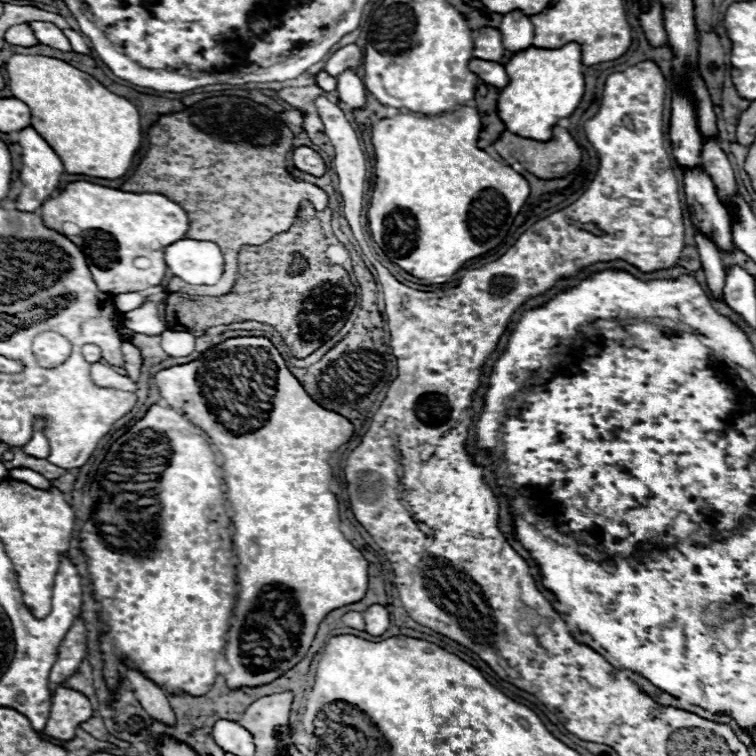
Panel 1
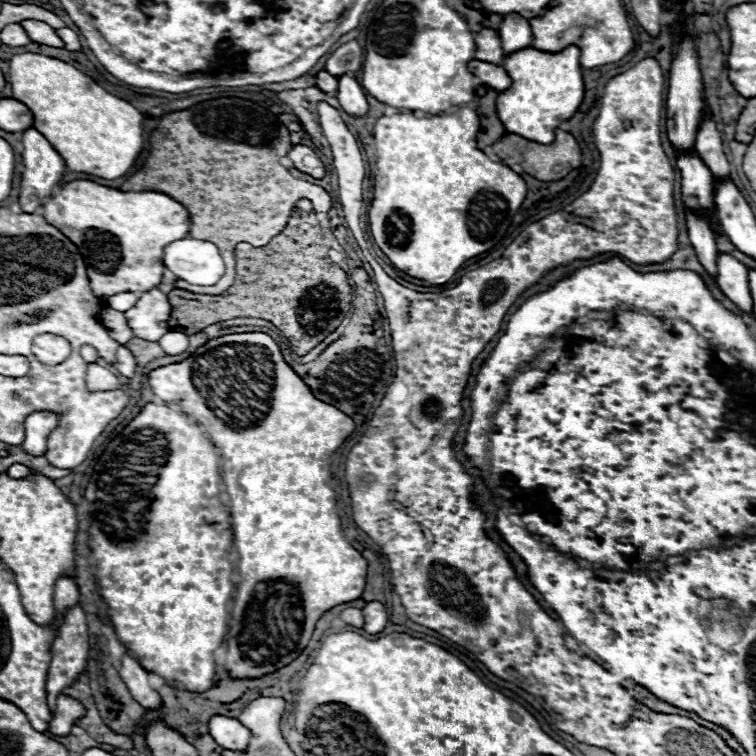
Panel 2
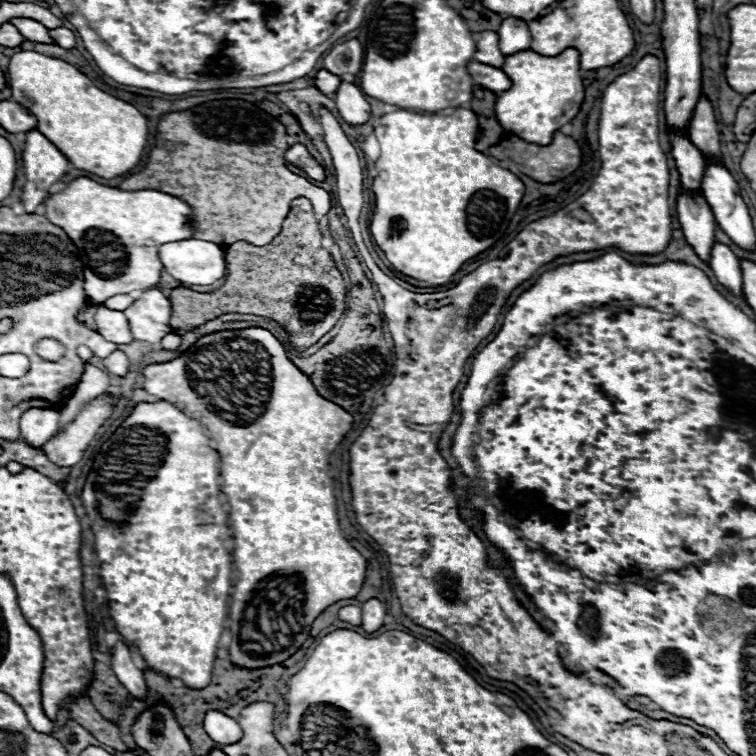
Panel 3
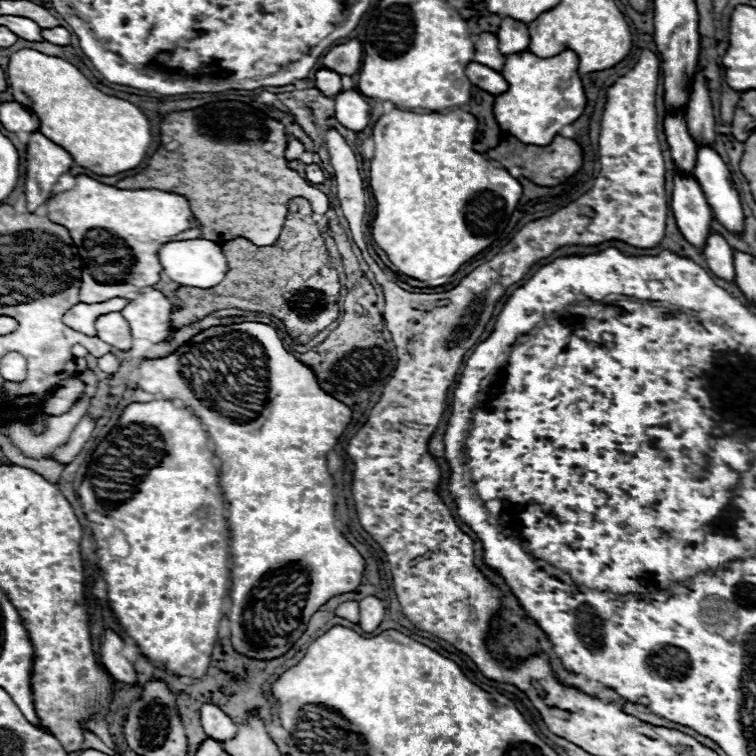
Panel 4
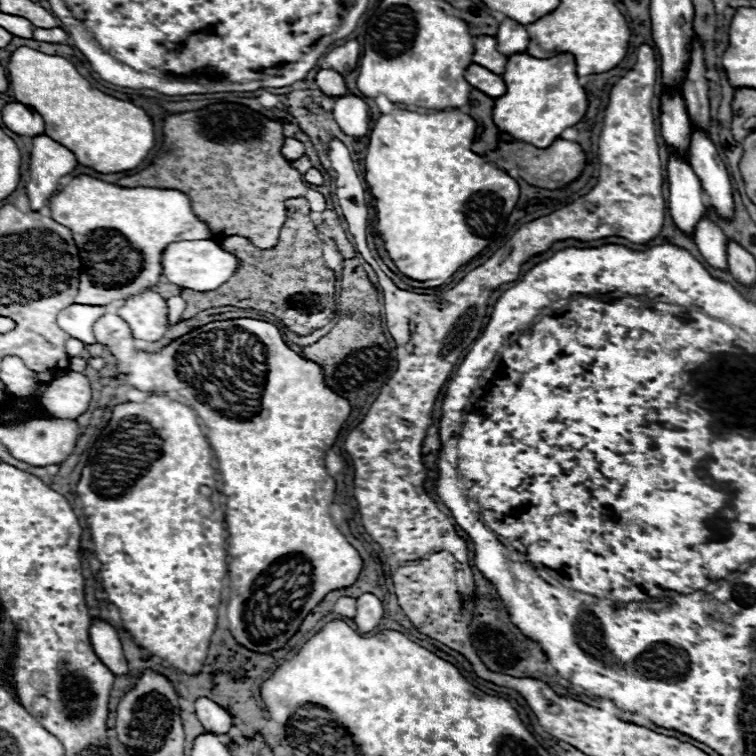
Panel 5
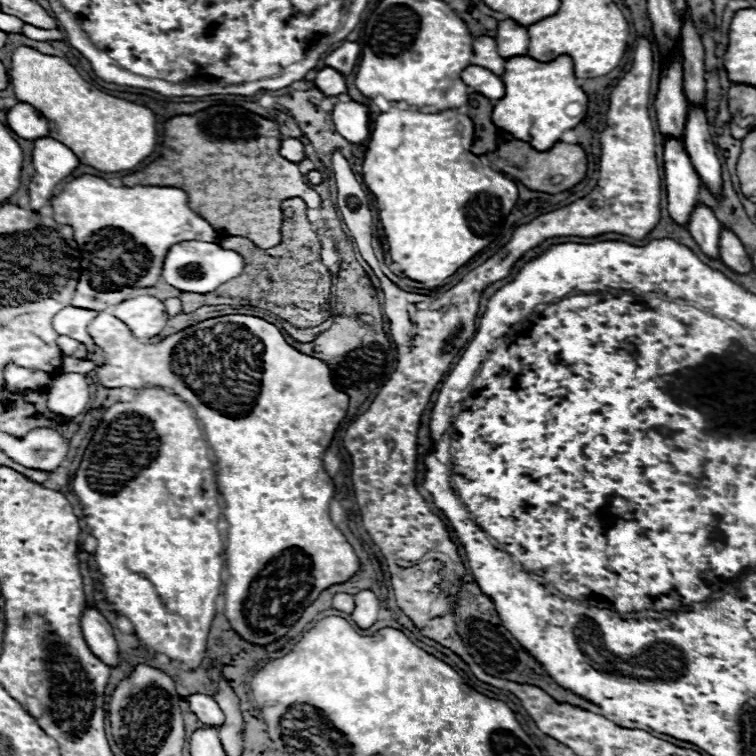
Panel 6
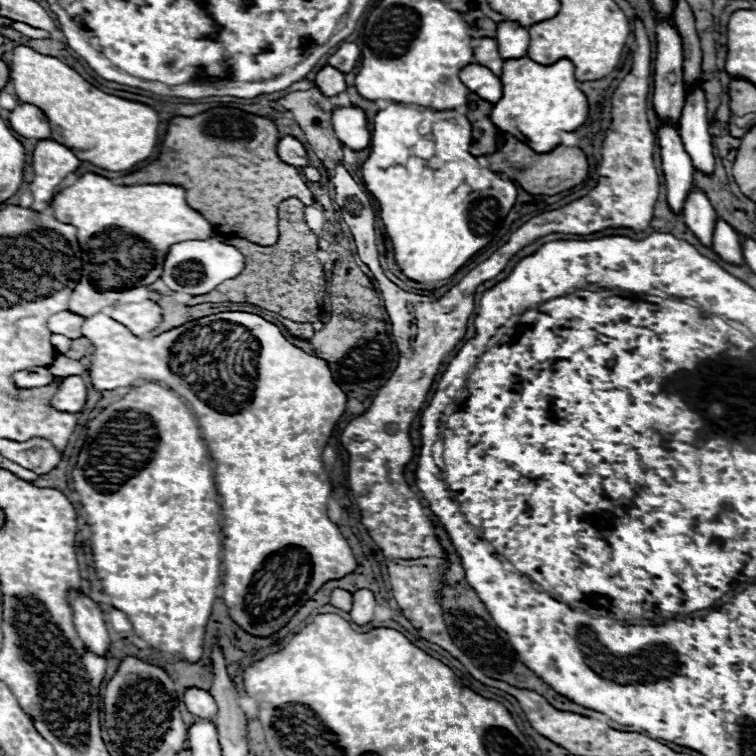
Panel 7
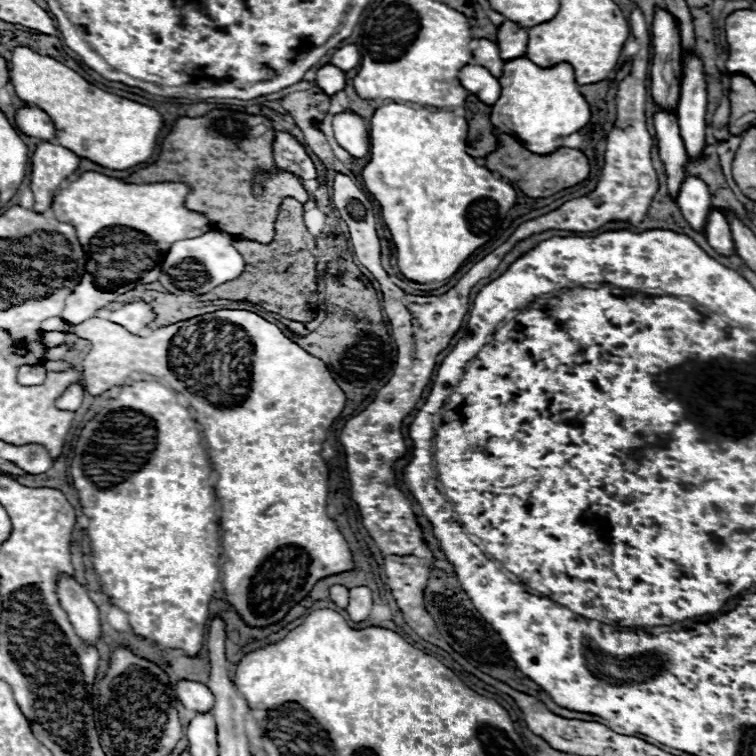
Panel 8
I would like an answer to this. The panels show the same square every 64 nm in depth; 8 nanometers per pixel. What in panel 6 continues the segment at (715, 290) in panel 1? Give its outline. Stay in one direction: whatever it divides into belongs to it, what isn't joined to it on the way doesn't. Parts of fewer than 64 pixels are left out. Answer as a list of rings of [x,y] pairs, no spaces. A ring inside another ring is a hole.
[[[676,138],[664,140],[664,182],[668,190],[670,218],[680,226],[688,226],[688,218],[698,204],[700,178],[684,150],[684,144]]]

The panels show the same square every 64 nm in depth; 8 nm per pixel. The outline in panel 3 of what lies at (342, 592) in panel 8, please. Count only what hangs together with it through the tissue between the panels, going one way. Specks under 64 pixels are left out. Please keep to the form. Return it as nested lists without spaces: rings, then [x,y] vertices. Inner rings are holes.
[[[344,606],[340,612],[338,612],[340,620],[344,622],[350,622],[354,626],[360,626],[362,624],[362,608],[360,606]]]

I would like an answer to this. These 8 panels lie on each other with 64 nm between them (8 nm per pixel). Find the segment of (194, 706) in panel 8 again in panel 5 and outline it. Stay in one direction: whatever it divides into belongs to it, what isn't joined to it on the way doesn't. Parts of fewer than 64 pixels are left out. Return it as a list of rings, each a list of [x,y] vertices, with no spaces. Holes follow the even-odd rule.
[[[198,698],[196,700],[196,716],[200,718],[204,730],[210,734],[216,734],[216,736],[228,734],[234,728],[232,718],[224,712],[224,708],[220,708],[210,698]]]

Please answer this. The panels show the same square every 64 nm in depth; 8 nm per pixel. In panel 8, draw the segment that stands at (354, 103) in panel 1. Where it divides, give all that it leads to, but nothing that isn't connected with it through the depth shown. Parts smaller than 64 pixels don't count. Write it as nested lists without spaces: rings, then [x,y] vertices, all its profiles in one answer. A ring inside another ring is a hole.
[[[352,110],[334,114],[332,120],[336,142],[354,158],[362,158],[370,148],[370,134],[366,122]]]

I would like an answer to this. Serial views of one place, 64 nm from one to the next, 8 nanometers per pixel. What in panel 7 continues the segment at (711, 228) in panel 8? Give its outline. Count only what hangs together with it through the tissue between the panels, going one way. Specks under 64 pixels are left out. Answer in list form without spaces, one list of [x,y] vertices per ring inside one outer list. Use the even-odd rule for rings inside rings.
[[[724,220],[716,222],[716,230],[714,230],[714,252],[724,262],[728,262],[728,264],[746,264],[746,260],[742,256],[740,236]]]

